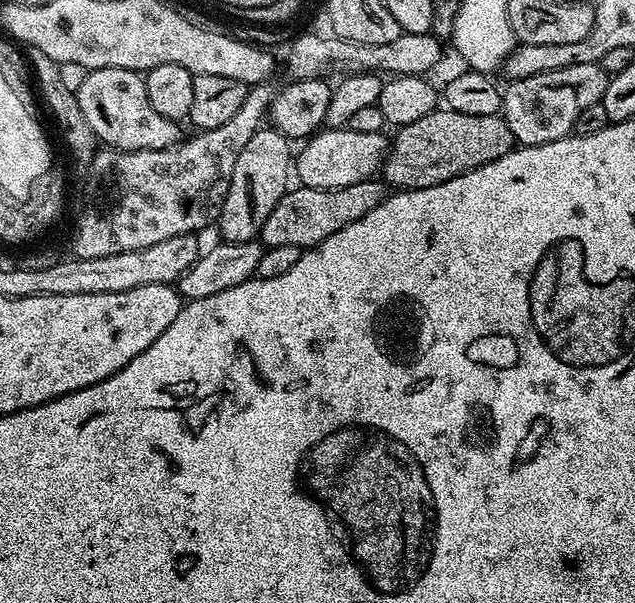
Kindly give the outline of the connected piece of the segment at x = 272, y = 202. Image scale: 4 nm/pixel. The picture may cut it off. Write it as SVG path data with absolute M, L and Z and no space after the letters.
M262 126L242 146L242 154L234 161L234 174L230 174L230 182L226 186L224 201L220 207L218 225L221 237L230 242L246 242L259 237L270 210L278 206L278 202L290 187L290 173L294 168L294 148L287 136L271 126Z

